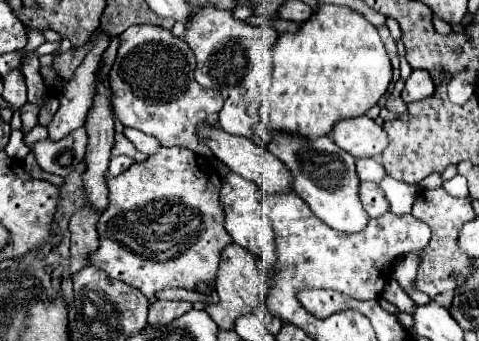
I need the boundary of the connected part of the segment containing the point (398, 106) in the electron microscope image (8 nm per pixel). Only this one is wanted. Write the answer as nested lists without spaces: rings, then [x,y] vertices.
[[[403,79],[395,83],[395,87],[393,87],[393,93],[391,93],[391,97],[387,99],[387,103],[385,103],[385,107],[387,107],[389,111],[397,113],[397,115],[407,111],[407,103],[401,99],[401,89],[403,89]]]

